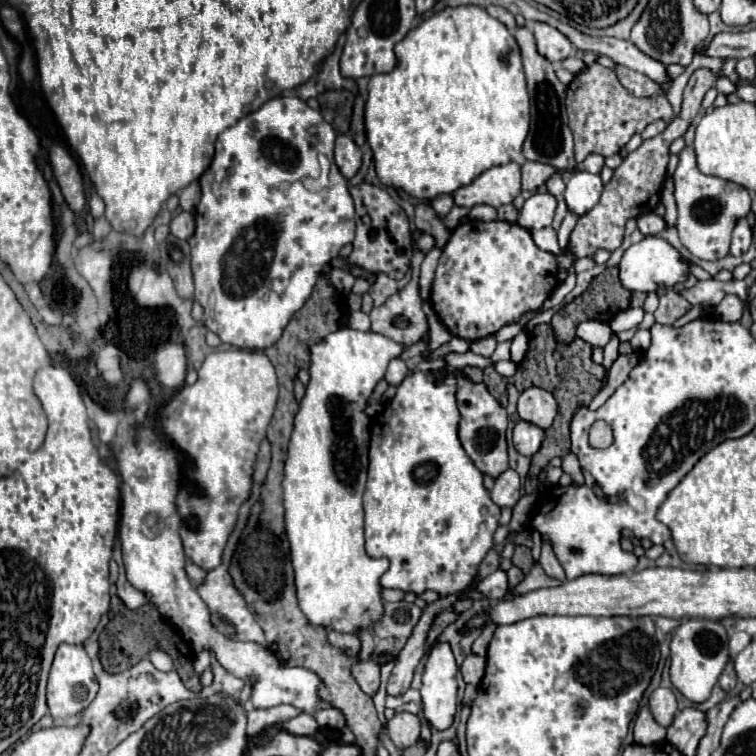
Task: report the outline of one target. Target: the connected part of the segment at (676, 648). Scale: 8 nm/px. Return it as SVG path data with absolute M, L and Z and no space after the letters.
M691 618L683 620L675 628L671 640L671 668L669 668L671 682L691 702L699 704L709 698L727 660L729 660L727 632L721 626L721 622L713 622L707 618Z

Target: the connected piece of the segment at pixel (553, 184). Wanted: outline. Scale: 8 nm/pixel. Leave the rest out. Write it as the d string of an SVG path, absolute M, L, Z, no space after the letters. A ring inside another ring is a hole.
M555 172L555 174L547 180L547 190L549 190L553 196L563 194L563 192L565 192L565 178L563 178L559 172Z

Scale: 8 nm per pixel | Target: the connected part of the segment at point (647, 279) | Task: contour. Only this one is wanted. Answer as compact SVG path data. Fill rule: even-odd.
M647 236L641 242L633 244L619 262L621 284L625 284L625 288L629 288L631 292L655 292L663 288L673 288L675 284L685 282L689 272L691 262L687 262L683 254L661 236Z

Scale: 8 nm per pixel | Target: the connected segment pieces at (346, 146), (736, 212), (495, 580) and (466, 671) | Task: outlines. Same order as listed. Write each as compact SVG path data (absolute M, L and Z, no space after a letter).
M339 134L335 140L335 164L345 178L353 178L361 168L361 150L345 134Z
M683 148L679 154L679 166L673 174L675 180L675 200L677 200L677 230L683 246L701 260L719 260L729 254L731 232L741 218L751 212L751 194L733 182L725 182L715 176L705 176L699 172L693 148Z
M497 570L491 576L487 576L483 582L479 582L477 586L479 592L483 592L491 602L497 602L499 598L503 598L509 592L509 580L507 580L507 572Z
M469 654L465 662L461 664L461 674L463 674L464 682L477 686L485 674L485 658L477 654Z

